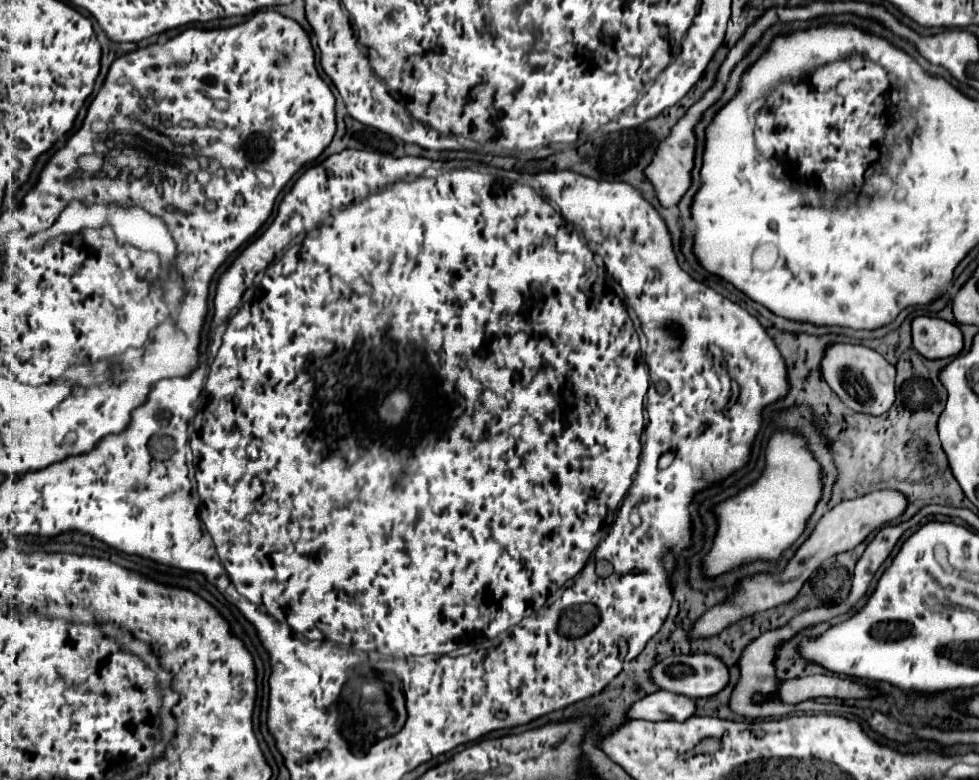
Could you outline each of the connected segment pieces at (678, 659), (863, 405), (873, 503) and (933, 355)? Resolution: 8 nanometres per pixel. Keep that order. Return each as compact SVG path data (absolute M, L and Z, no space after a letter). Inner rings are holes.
M689 654L689 656L669 656L663 662L659 662L653 670L653 680L659 688L671 690L677 694L685 694L691 698L703 698L703 696L715 696L729 684L729 668L727 664L713 656L713 654Z
M833 344L823 358L823 378L847 408L861 414L881 416L895 402L895 366L879 352L861 344Z
M877 490L877 492L869 492L861 498L855 500L847 500L837 504L835 508L831 508L817 524L817 528L813 530L813 534L809 536L809 540L797 550L797 554L793 556L793 560L787 564L785 572L771 576L771 574L759 574L755 578L747 578L743 580L743 584L739 586L739 590L733 594L733 598L729 598L727 604L723 606L715 606L711 610L707 610L693 626L691 630L691 638L707 638L707 636L715 636L719 634L723 628L731 626L733 622L741 620L743 616L749 614L757 614L769 608L775 608L779 604L791 602L801 586L805 584L805 580L831 556L837 556L841 552L853 550L855 546L859 546L873 530L879 530L881 526L885 526L887 522L899 518L905 508L907 508L909 500L907 496L903 496L903 492L895 492L895 490Z
M917 316L913 320L913 348L929 360L951 358L963 350L963 334L957 324L947 320Z

